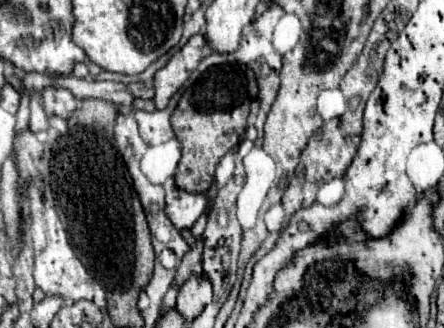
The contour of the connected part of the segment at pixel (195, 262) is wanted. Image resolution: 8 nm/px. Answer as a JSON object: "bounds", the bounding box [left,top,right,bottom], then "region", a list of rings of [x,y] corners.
{"bounds":[174,238,204,286],"region":[[[198,238],[196,246],[190,248],[190,252],[186,252],[186,256],[182,258],[182,262],[176,270],[176,278],[174,278],[176,286],[180,286],[184,280],[188,280],[188,276],[202,272],[202,268],[200,268],[202,266],[202,246],[204,246],[204,240]]]}

